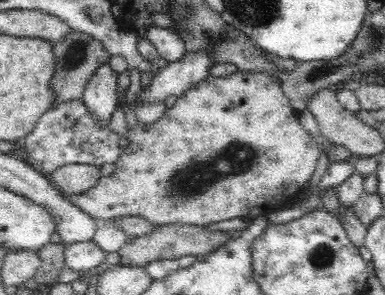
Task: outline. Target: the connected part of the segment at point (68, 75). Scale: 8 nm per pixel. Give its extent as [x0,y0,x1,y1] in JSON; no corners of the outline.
[51,31,111,108]

